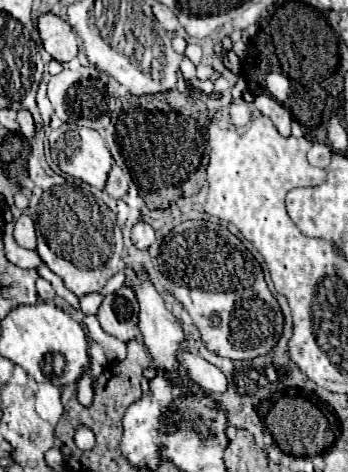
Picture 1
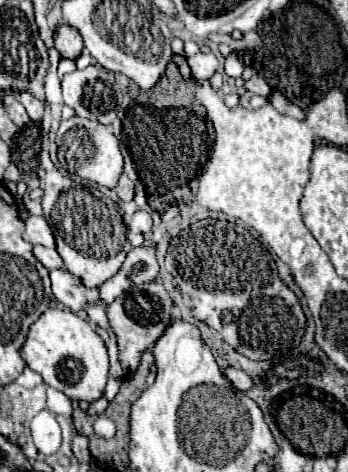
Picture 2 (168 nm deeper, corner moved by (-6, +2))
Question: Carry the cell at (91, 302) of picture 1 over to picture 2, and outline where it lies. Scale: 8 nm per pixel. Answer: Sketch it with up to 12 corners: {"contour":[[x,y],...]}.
{"contour":[[155,246],[131,248],[119,272],[99,286],[111,304],[129,286],[159,276]]}

